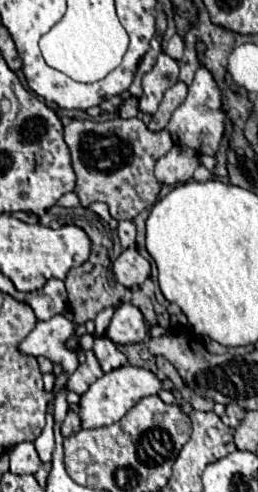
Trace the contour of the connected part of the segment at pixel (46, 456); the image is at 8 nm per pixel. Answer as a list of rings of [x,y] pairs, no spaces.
[[[49,405],[49,425],[45,425],[45,433],[41,433],[41,437],[35,439],[35,449],[37,449],[39,459],[43,463],[51,461],[53,447],[55,447],[55,443],[53,443],[53,417],[51,417],[51,413],[53,413],[53,405]]]

